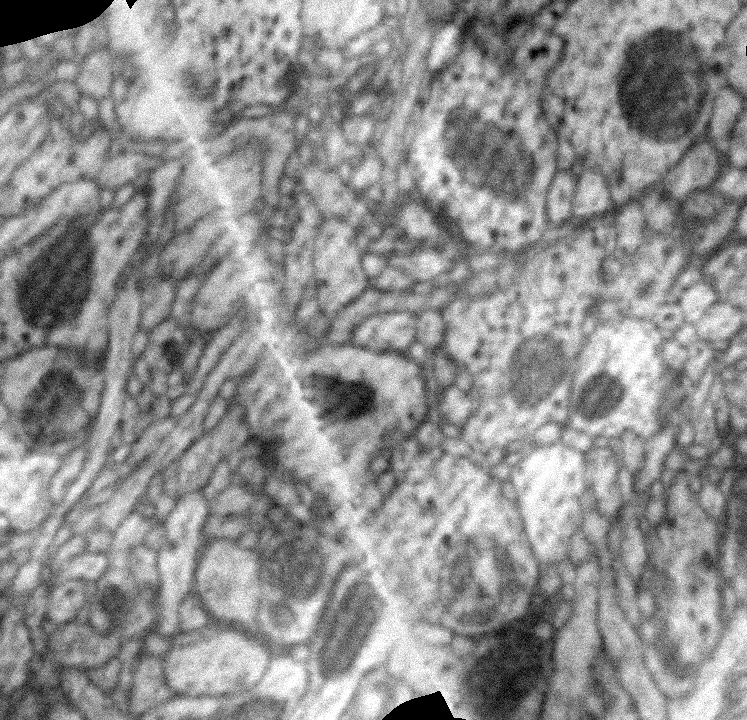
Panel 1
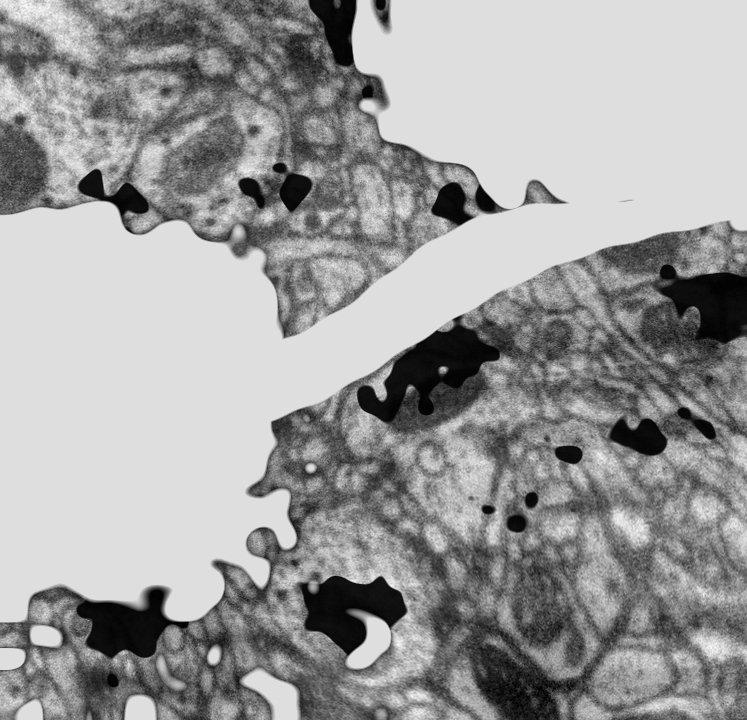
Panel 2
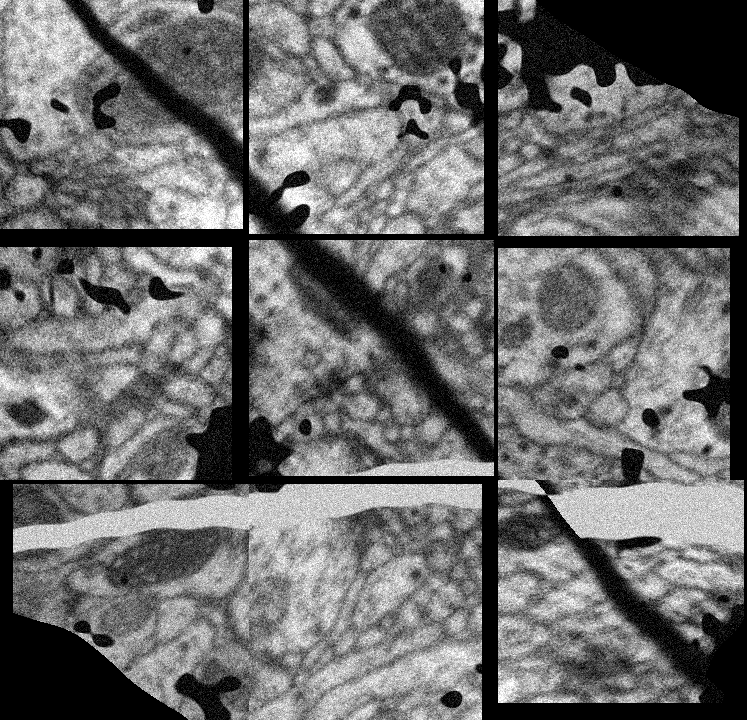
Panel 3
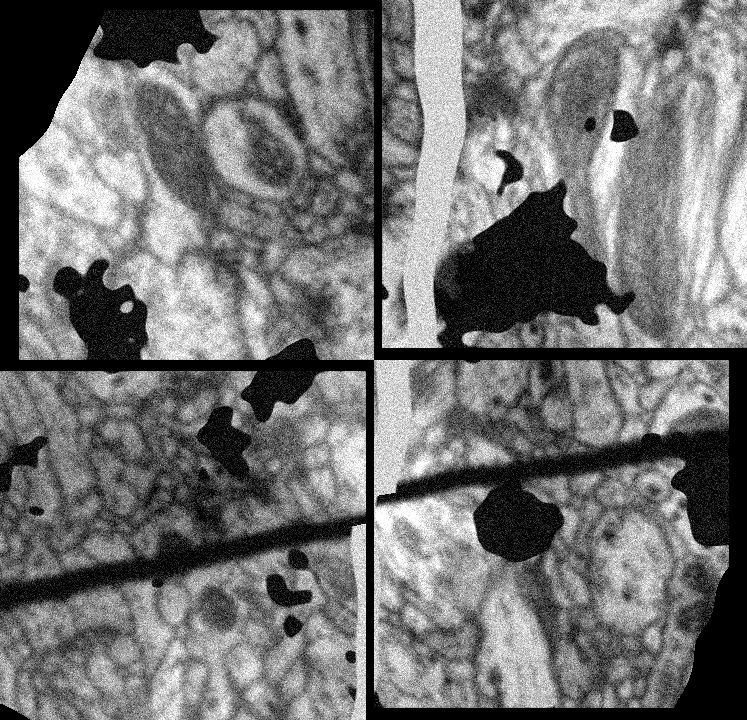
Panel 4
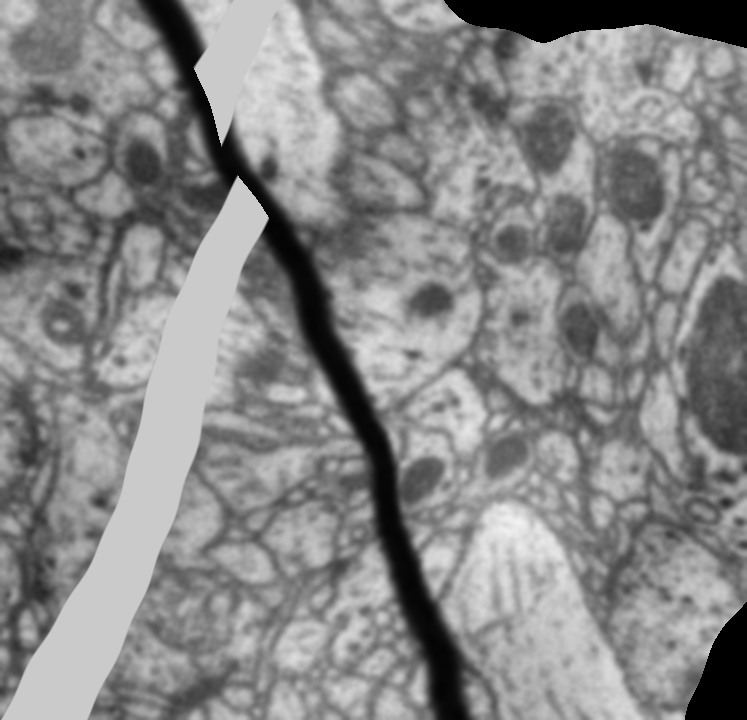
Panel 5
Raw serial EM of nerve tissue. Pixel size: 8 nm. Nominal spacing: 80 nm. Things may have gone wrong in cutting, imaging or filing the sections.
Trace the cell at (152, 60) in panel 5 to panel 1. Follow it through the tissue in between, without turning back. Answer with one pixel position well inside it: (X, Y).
(227, 663)

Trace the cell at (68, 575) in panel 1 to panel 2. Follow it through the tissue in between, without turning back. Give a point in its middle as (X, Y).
(706, 507)

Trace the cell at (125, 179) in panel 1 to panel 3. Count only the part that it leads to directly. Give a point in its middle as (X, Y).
(331, 61)

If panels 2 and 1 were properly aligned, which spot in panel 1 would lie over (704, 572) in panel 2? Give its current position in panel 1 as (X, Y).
(115, 606)

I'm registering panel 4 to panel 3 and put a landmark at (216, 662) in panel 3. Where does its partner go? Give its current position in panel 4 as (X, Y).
(84, 236)

